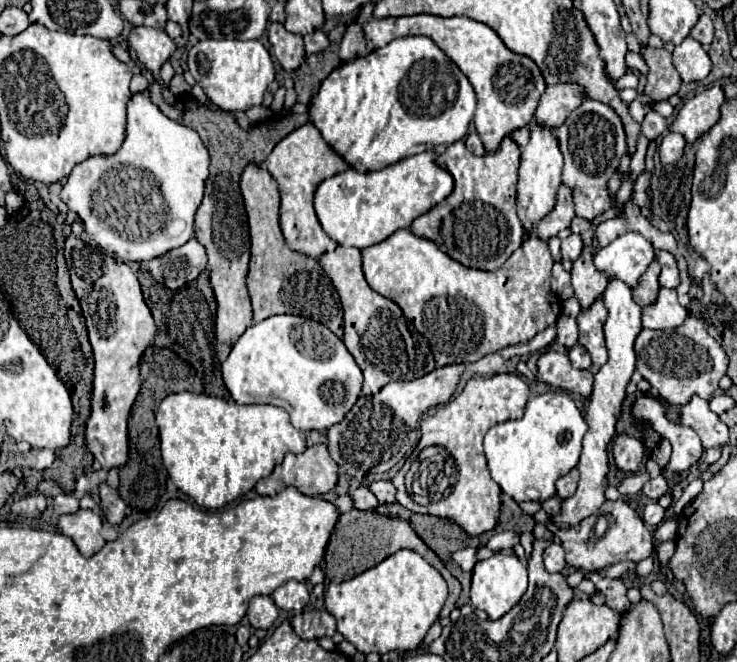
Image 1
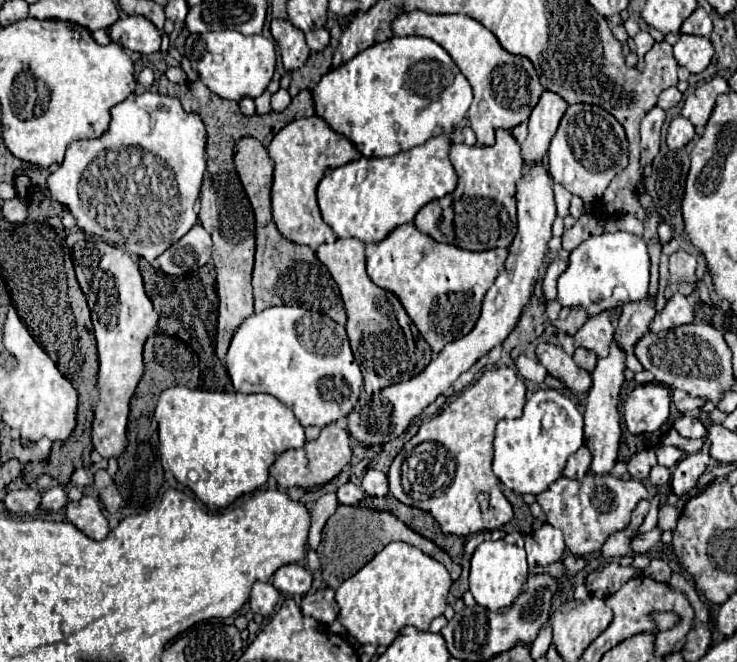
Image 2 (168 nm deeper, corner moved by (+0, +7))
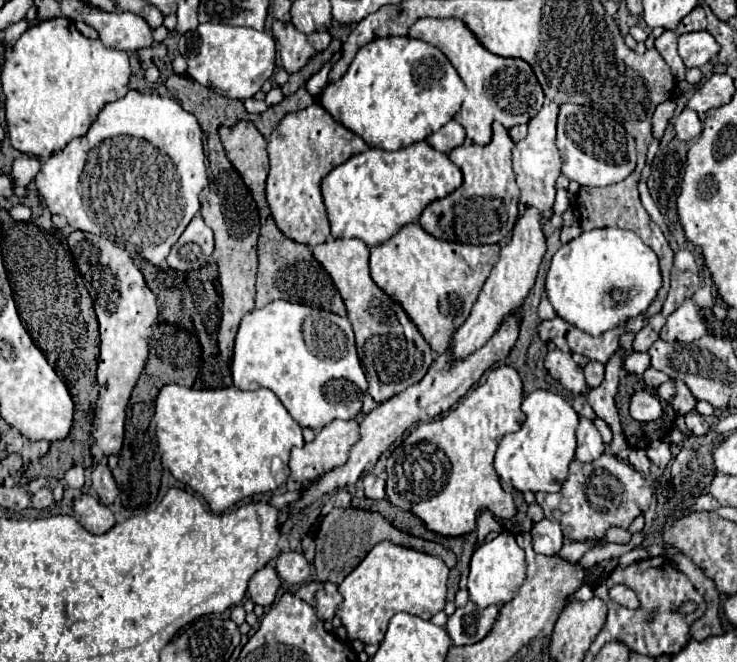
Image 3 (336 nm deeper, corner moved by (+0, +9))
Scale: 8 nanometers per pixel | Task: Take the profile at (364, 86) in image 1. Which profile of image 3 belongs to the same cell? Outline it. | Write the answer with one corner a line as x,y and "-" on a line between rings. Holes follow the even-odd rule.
381,37
357,51
345,75
323,89
323,93
319,95
319,103
335,121
359,135
369,147
397,151
411,143
425,141
431,133
449,123
461,109
465,97
465,83
461,81
449,59
437,47
411,37

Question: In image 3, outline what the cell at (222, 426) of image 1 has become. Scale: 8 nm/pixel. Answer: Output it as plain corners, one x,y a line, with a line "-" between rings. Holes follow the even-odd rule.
165,385
155,401
155,423
157,423
157,445
159,445
159,453
161,453
161,461
169,467
171,475
185,483
187,487
191,487
197,495
201,495
209,509
213,513
223,513
225,509
233,507
237,501
241,501
243,497
249,495
257,495
257,493
265,493
265,491
273,491
279,485
283,485
290,474
288,467
290,451
293,447
303,447
303,435
301,435
301,425
289,415
289,411
283,407
283,403
277,399
277,395
269,389
255,389
255,391
241,391
237,387
224,387
221,389
189,389
189,387
181,387
181,385

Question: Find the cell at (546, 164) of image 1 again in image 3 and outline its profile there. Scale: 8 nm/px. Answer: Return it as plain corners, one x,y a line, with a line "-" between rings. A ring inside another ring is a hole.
527,207
525,213
515,223
511,237
501,247
499,261
493,267
489,279
485,281
485,285
471,309
471,315
467,317
467,321
457,329
457,333
451,339
451,347
449,347
451,361
461,361
461,359
469,357
473,351
481,349
497,333
497,329
501,327
505,317
509,317
521,309
529,291
535,285
535,277
537,277
539,265
541,265
541,259
545,255
545,247
547,245
545,245
541,213
537,213
537,209
533,209
533,207

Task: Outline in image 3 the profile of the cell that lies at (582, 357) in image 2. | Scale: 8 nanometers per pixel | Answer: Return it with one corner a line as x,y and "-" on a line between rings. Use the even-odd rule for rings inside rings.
589,361
585,367
585,379
587,379
587,385
589,387
599,387
601,381
603,381
603,373
605,373
605,365
599,363
599,361

